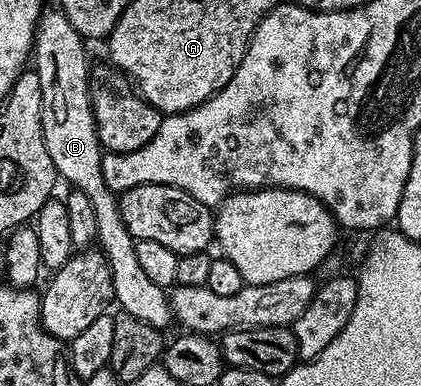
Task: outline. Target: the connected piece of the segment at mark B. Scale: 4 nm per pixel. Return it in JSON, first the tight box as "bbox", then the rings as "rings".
{"bbox":[34,40,174,331],"rings":[[[40,40],[34,46],[34,69],[38,80],[42,80],[42,136],[46,140],[46,152],[50,152],[50,160],[57,175],[63,181],[65,178],[71,189],[80,190],[86,196],[90,196],[90,204],[94,204],[98,220],[96,242],[100,253],[106,256],[110,264],[115,305],[120,305],[119,309],[123,313],[138,316],[138,320],[146,320],[146,324],[150,324],[155,330],[163,331],[164,326],[173,325],[174,322],[172,303],[165,287],[154,284],[154,280],[150,280],[150,276],[146,276],[146,272],[138,264],[137,239],[133,238],[132,233],[126,228],[120,215],[117,195],[108,189],[102,176],[102,147],[88,95],[89,83],[85,79],[83,82],[78,75],[72,74],[70,67],[64,66],[68,62],[67,54],[76,54],[80,50],[81,43],[76,42]]]}

